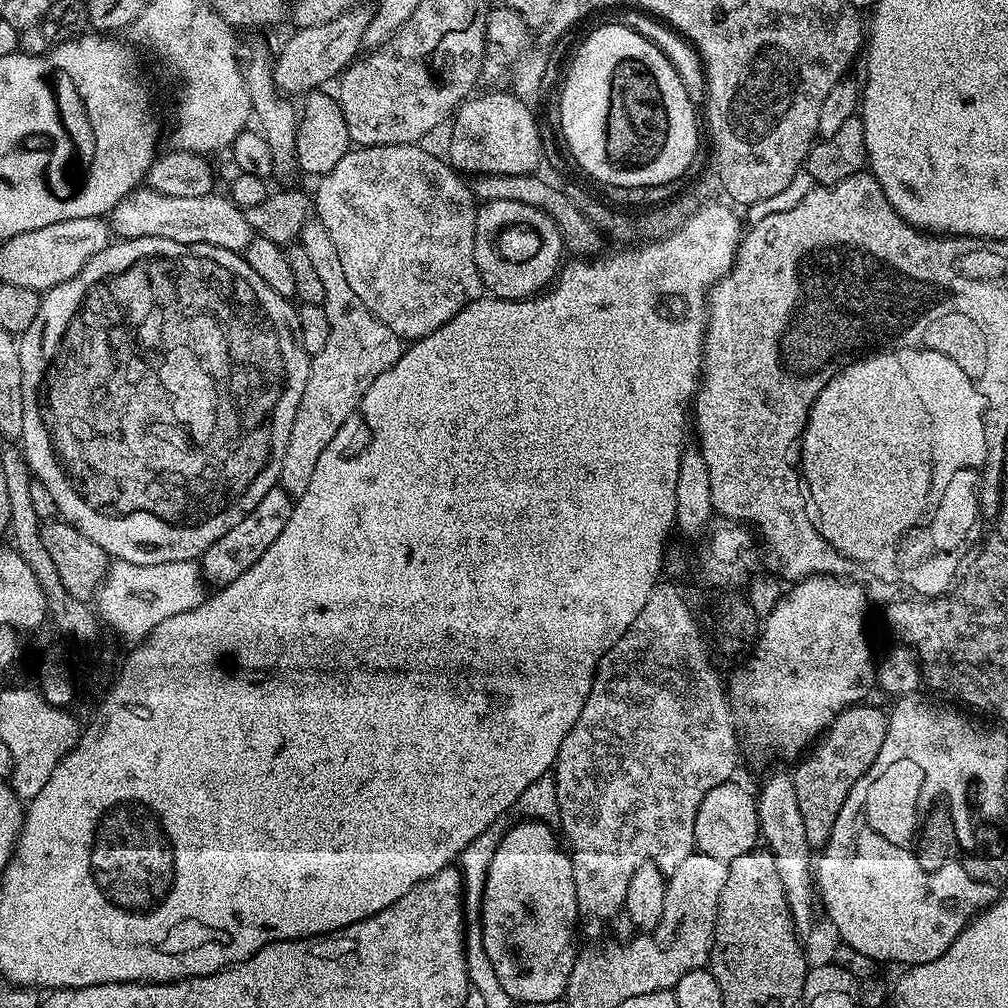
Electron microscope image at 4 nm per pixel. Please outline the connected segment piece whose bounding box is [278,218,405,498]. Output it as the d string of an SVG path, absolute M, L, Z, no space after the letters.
M305 219L300 226L298 243L306 250L322 282L322 307L326 322L330 322L330 338L326 338L326 350L311 357L306 390L302 390L302 402L298 402L298 414L294 414L294 426L290 429L290 442L286 446L286 454L282 454L278 484L293 498L306 494L306 486L310 486L310 477L314 475L314 466L318 466L318 458L322 458L326 446L334 442L334 434L338 434L346 418L356 412L366 390L374 386L374 378L390 370L405 350L400 336L378 319L366 302L358 298L358 294L354 294L342 270L338 250L334 250L334 242L320 220Z

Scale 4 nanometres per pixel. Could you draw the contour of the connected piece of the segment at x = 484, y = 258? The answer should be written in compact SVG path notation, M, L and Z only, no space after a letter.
M490 202L489 204L481 203L476 210L476 233L474 234L474 262L478 266L480 281L484 283L485 289L493 297L501 300L527 300L547 289L555 281L558 275L558 269L561 267L562 259L560 255L565 255L564 239L560 237L560 231L556 223L551 220L542 210L534 206L526 206L522 202Z

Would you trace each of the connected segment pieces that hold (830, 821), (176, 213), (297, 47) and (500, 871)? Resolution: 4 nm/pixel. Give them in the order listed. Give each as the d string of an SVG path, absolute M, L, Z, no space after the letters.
M861 702L847 708L845 712L839 712L833 718L832 725L819 737L815 747L799 761L801 764L797 766L796 772L791 773L792 784L798 794L798 810L802 812L802 822L805 823L806 842L812 850L823 849L828 843L830 834L834 830L834 818L838 818L838 810L842 810L842 802L846 802L858 778L862 778L862 774L870 770L874 758L878 758L878 750L882 750L882 742L886 742L888 718L885 709L871 708L870 705L871 703Z
M147 186L137 188L112 208L110 228L117 237L125 240L153 236L170 238L170 242L183 244L209 244L238 253L243 253L254 235L250 222L246 222L244 217L244 209L239 208L227 195L170 198L170 194L158 194Z
M354 8L336 18L334 22L326 22L326 26L296 28L293 36L285 42L280 56L278 52L274 60L277 89L285 94L307 94L323 89L327 80L335 81L344 69L361 55L364 48L362 34L366 34L370 17L369 9L366 8Z
M530 819L520 823L524 824L505 831L490 860L482 902L482 942L502 989L512 1001L521 1005L554 1002L564 995L578 951L578 944L572 941L572 931L578 928L572 857L556 845L557 833L552 833L547 823Z

